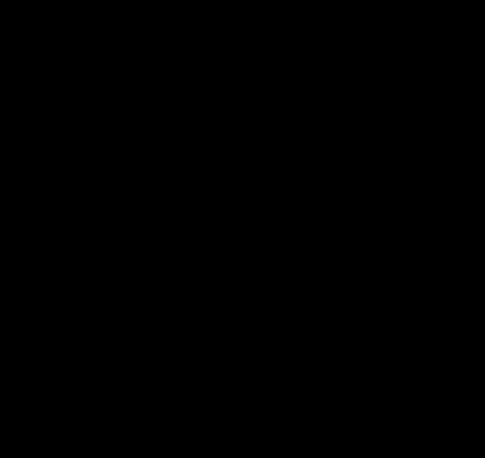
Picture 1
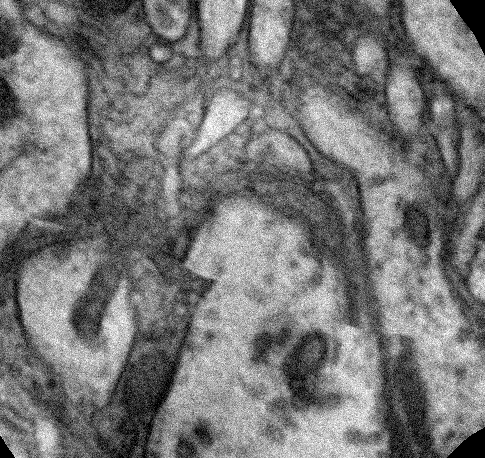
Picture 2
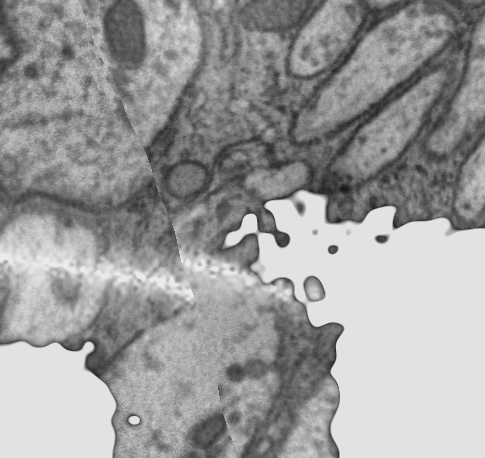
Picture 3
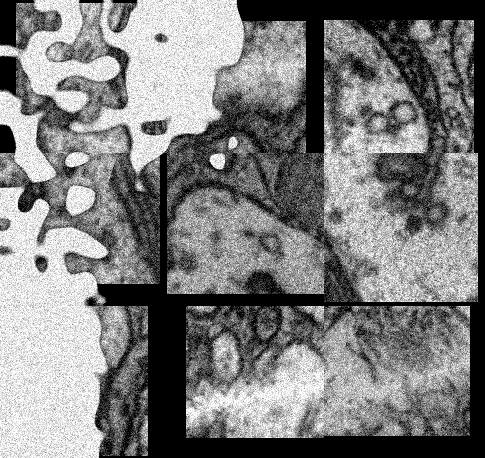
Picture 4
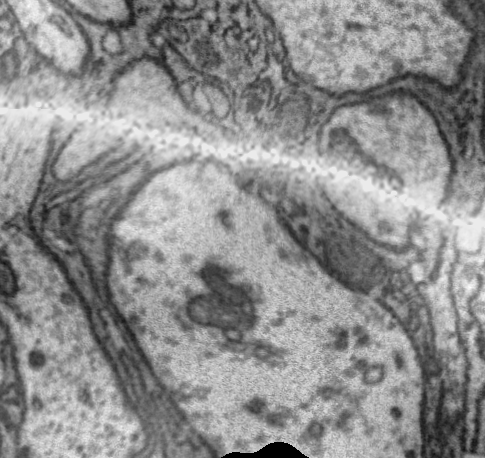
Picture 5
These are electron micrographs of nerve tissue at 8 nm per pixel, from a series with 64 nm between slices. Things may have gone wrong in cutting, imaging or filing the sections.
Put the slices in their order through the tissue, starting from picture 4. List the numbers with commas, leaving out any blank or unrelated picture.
4, 5, 2, 3

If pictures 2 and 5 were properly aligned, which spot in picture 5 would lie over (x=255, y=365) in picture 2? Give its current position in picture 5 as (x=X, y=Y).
(x=263, y=307)

